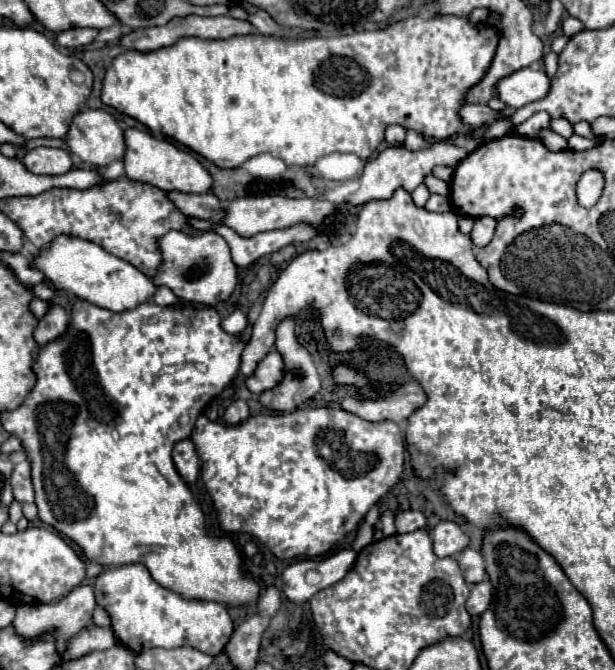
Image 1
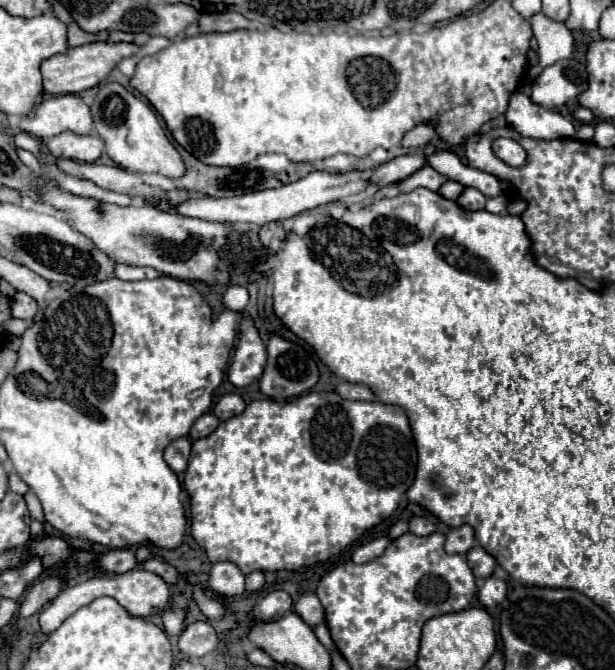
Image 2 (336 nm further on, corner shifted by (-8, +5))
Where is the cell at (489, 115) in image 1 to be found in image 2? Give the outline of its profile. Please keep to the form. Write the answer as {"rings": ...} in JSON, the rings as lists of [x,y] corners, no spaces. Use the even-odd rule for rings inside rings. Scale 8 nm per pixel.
{"rings":[[[516,92],[510,98],[506,122],[516,132],[528,138],[554,140],[554,138],[574,138],[576,134],[576,128],[570,120],[566,120],[560,112],[534,104],[530,96],[524,92]]]}

